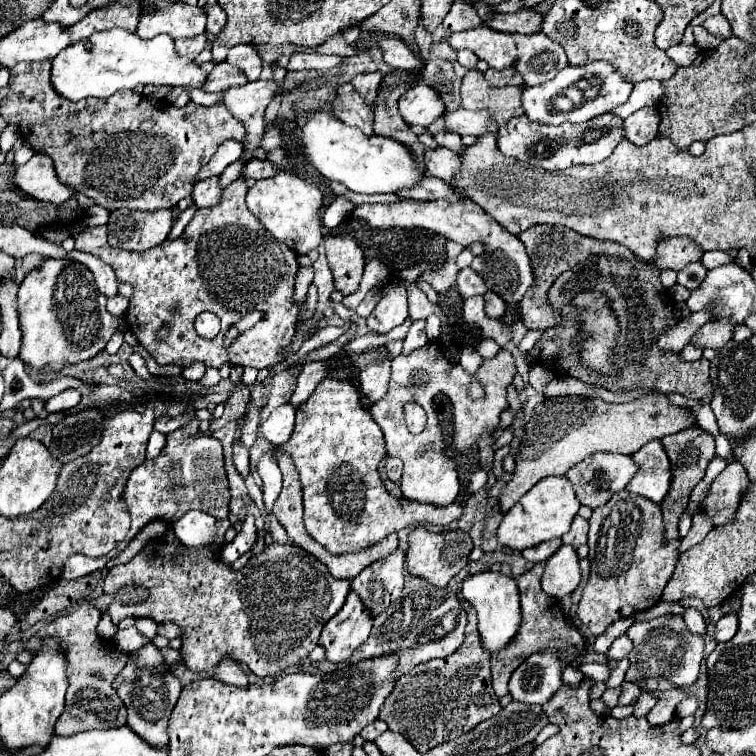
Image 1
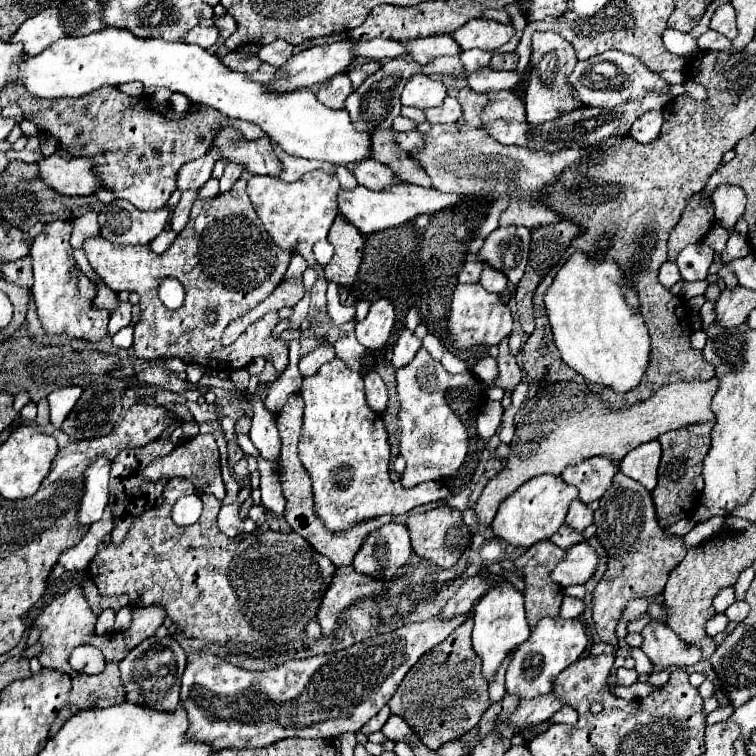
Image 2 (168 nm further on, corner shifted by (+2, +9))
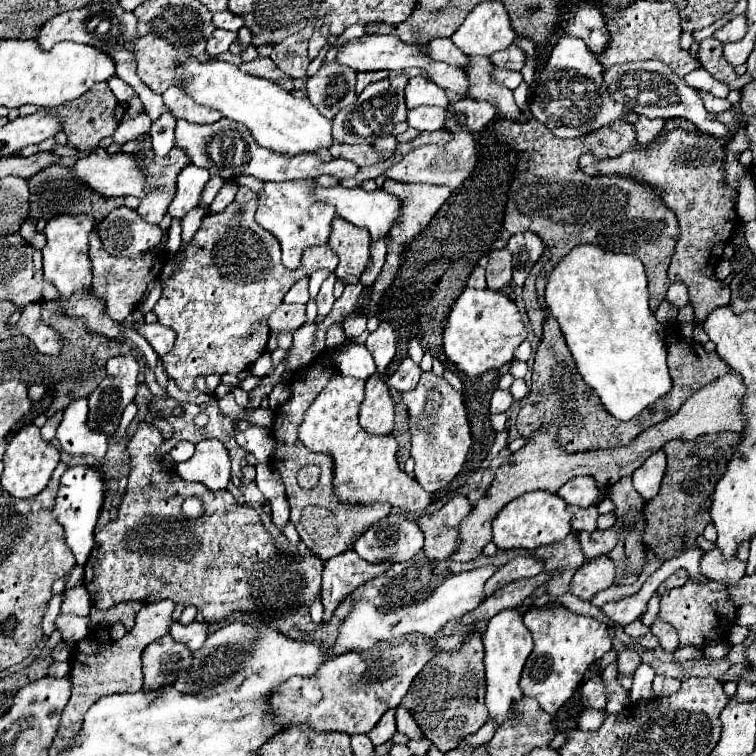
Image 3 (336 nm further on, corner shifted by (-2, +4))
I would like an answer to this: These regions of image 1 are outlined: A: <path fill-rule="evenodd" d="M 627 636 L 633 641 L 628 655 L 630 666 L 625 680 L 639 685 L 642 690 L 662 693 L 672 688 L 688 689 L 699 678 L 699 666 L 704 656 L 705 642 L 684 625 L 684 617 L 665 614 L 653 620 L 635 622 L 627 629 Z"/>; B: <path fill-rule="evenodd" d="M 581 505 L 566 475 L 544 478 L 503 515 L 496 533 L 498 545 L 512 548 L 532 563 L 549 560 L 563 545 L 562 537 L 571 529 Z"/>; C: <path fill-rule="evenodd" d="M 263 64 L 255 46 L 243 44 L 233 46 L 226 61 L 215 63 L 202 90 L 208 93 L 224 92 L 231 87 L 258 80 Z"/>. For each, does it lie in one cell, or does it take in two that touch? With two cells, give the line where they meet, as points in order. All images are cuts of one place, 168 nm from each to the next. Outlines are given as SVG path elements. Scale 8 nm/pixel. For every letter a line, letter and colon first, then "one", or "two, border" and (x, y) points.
A: one
B: two, border (561, 539), (558, 537), (546, 539), (541, 543), (525, 548), (520, 553)
C: two, border (225, 61), (236, 65), (250, 80)

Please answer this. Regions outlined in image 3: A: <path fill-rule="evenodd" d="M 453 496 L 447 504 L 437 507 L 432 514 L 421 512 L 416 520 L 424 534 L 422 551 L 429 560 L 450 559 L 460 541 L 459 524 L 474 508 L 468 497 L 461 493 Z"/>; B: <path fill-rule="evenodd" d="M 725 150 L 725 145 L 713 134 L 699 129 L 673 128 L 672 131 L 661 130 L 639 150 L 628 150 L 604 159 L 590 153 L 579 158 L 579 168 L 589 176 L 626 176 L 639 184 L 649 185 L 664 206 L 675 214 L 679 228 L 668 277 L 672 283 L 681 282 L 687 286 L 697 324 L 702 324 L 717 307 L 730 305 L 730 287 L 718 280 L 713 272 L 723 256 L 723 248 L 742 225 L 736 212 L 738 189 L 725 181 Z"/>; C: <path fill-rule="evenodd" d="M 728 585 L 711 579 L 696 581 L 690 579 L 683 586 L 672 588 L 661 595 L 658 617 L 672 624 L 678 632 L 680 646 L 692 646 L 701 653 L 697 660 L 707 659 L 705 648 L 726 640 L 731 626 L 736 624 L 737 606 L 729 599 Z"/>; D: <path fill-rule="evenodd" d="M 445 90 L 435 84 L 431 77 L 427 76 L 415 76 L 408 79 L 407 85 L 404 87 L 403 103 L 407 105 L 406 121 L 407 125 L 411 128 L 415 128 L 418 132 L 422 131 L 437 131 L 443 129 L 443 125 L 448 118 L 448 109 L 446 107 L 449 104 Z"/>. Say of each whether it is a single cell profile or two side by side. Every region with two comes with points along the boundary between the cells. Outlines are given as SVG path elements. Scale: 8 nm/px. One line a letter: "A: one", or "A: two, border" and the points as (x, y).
A: one
B: one
C: one
D: two, border (445, 108), (438, 105), (419, 105), (408, 109)

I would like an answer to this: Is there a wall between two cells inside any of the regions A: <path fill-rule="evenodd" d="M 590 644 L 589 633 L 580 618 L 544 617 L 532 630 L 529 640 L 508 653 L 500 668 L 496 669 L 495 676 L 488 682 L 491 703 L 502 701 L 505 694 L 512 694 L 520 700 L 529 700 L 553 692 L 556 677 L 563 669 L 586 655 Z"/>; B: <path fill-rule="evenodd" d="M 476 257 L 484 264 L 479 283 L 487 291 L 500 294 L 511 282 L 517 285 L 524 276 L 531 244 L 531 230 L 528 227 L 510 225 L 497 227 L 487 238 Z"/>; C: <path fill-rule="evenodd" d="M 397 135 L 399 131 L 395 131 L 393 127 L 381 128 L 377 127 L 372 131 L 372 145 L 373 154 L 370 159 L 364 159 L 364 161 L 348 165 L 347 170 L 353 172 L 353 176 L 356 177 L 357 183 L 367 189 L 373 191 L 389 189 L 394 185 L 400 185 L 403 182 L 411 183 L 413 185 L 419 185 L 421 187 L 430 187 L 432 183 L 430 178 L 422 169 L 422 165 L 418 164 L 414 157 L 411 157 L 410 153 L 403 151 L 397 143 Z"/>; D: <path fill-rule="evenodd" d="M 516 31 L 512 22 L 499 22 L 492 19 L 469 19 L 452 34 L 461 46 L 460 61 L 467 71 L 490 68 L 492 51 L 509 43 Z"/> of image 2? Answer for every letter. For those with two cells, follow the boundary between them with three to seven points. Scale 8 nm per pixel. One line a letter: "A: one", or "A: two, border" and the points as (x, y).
A: two, border (515, 650), (506, 667), (504, 677), (506, 693)
B: two, border (484, 265), (487, 264), (492, 268), (496, 268), (504, 274), (508, 281)
C: two, border (372, 157), (387, 165), (403, 181)
D: two, border (462, 51), (478, 47), (491, 52)

